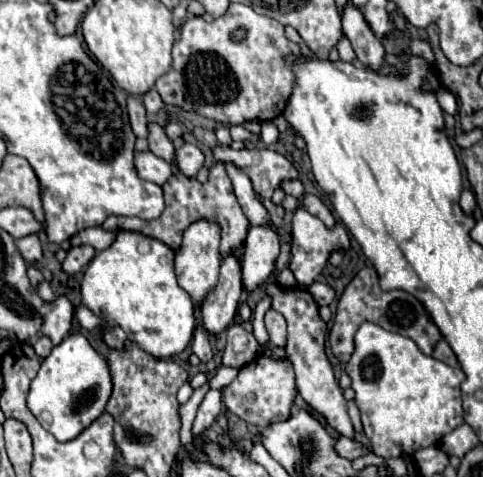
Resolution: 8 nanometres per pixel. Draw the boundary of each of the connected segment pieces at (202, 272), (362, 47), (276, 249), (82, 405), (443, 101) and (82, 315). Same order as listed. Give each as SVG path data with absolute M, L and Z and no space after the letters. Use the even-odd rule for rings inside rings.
M198 219L190 223L182 235L182 245L174 255L174 271L178 277L178 285L192 297L192 301L202 303L202 299L216 287L218 281L218 269L222 263L222 255L218 251L220 247L220 225L208 219Z
M348 3L348 7L342 13L342 31L344 35L350 39L356 57L372 71L380 73L384 67L384 47L380 43L380 39L372 33L372 29L368 27L364 15L360 9L356 9L352 3Z
M254 225L244 241L242 257L242 281L244 287L256 289L266 283L276 269L276 259L280 255L280 235L272 225Z
M72 333L42 361L42 367L30 385L28 407L38 423L54 435L54 439L70 441L104 413L110 393L112 379L106 359L92 349L84 335Z
M438 89L438 91L436 91L436 97L438 97L440 107L442 107L446 113L450 113L450 115L456 113L456 99L454 99L454 95L452 95L450 91Z
M78 305L78 307L76 307L76 319L80 321L80 325L82 325L84 329L88 329L88 331L92 331L92 333L96 333L96 327L100 325L100 319L98 319L88 307L84 307L84 305Z

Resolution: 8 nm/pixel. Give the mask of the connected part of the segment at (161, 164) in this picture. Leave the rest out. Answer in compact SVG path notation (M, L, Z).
M150 151L136 153L136 171L140 179L152 181L156 185L164 185L172 177L172 167L164 159L156 157Z

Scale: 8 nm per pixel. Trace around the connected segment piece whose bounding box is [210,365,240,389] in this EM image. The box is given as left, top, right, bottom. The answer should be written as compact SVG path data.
M222 365L222 367L218 369L218 373L210 379L210 387L212 387L212 389L224 389L224 387L236 377L238 371L240 371L240 369L236 369L236 367L224 367L224 365Z

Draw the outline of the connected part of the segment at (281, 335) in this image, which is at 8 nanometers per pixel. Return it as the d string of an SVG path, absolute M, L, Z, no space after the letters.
M268 309L264 323L266 323L268 335L270 335L270 343L284 347L286 345L286 321L284 321L284 317L280 313L276 313L274 309Z

